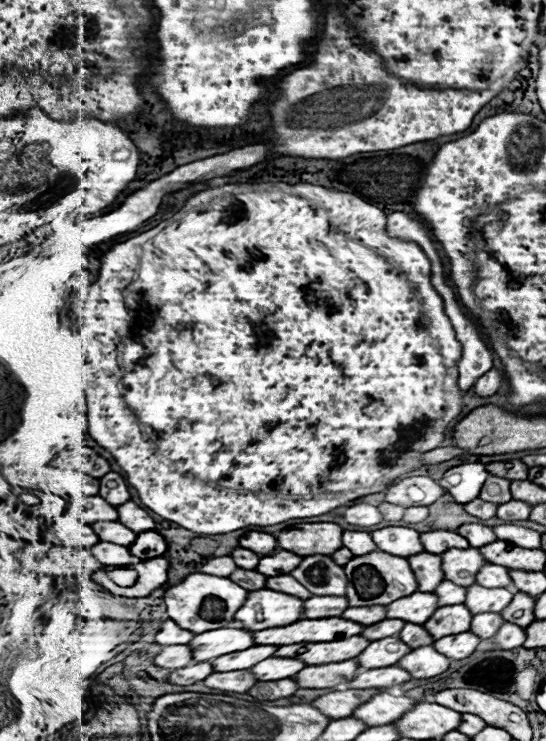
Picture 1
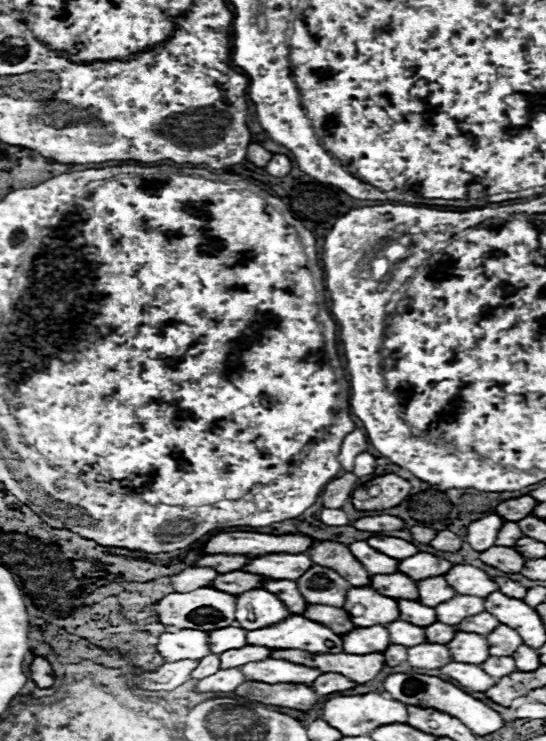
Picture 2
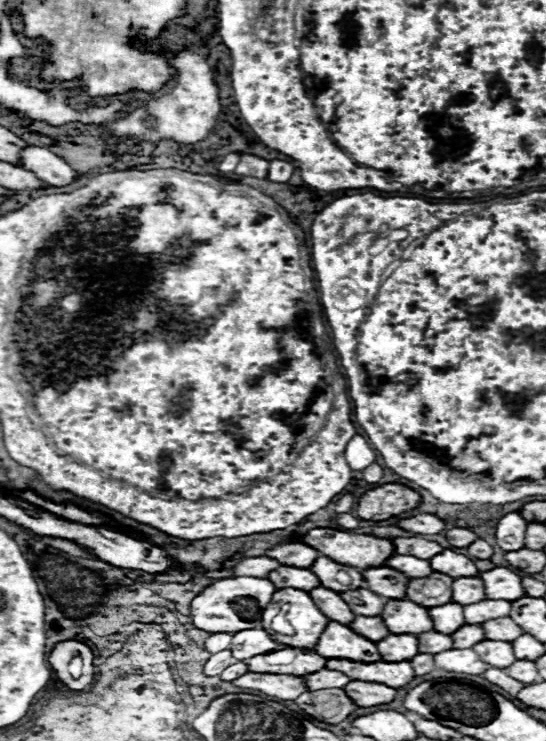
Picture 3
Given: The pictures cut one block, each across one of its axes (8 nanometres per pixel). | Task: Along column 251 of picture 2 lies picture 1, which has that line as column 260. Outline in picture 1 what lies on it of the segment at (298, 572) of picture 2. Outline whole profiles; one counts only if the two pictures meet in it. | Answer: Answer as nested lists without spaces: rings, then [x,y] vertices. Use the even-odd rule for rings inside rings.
[[[274,550],[272,554],[268,556],[262,556],[260,558],[260,564],[258,564],[258,572],[264,572],[264,576],[280,576],[282,574],[290,574],[294,568],[298,568],[300,560],[304,560],[302,556],[296,556],[292,552],[286,552],[286,550]]]

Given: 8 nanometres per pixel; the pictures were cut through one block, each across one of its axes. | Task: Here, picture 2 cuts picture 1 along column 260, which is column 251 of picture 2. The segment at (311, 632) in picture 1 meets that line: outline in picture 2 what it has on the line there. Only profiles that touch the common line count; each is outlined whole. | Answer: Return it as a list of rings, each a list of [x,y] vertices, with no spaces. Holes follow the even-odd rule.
[[[288,616],[274,626],[248,630],[246,642],[266,648],[304,648],[306,652],[344,650],[338,634],[304,616]]]

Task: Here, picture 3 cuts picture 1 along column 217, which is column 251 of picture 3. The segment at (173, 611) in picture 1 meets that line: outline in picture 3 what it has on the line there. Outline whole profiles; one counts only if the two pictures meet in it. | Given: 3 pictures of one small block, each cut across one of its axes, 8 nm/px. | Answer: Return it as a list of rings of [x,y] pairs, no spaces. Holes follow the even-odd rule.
[[[236,576],[222,578],[212,586],[204,588],[192,600],[192,624],[210,634],[214,632],[240,632],[240,628],[260,628],[260,612],[264,604],[272,600],[272,592],[276,586],[268,578],[252,578],[252,576]]]

